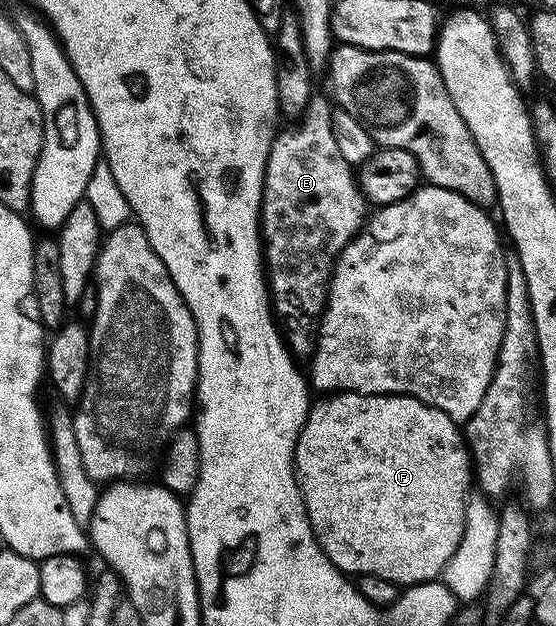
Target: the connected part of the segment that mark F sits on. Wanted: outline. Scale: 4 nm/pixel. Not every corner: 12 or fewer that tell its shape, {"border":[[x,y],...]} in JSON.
{"border":[[316,398],[295,484],[336,569],[400,585],[461,545],[460,424]]}

